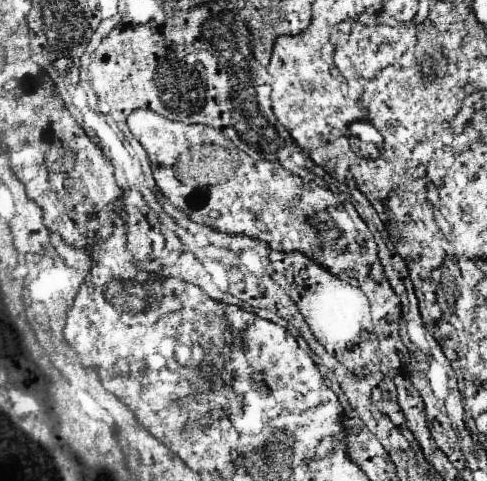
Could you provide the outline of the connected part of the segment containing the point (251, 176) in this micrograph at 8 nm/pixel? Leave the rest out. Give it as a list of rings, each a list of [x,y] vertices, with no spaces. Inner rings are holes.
[[[152,109],[132,111],[128,127],[146,149],[160,191],[194,221],[230,235],[242,233],[250,237],[266,237],[266,241],[278,251],[302,251],[342,281],[358,285],[370,299],[372,317],[400,317],[400,295],[388,283],[376,241],[350,201],[336,201],[332,191],[286,171],[280,163],[254,161],[246,153],[236,153],[232,149],[230,153],[238,161],[238,169],[226,183],[190,187],[190,183],[182,183],[182,179],[174,175],[174,161],[186,151],[186,145],[182,149],[182,141],[216,139],[216,129],[206,131],[212,127],[170,121]],[[268,237],[272,237],[272,241]]]

